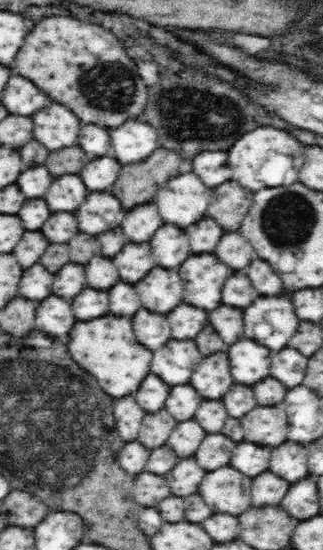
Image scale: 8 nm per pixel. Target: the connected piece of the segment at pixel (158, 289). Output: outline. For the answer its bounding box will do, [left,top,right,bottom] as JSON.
[133,267,183,313]

